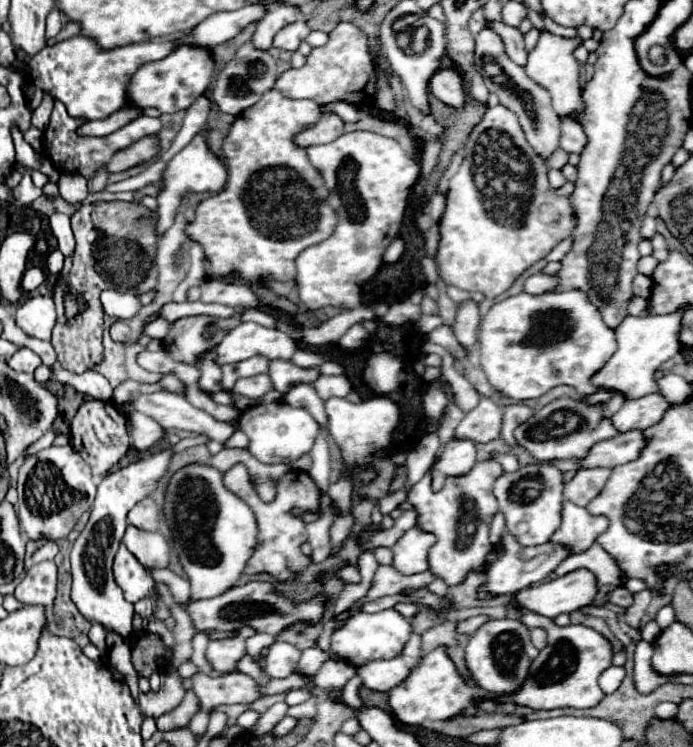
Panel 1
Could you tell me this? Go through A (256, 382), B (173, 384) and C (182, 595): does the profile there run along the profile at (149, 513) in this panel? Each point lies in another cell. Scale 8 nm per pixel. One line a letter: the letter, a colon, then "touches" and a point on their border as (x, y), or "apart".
A: apart
B: apart
C: apart

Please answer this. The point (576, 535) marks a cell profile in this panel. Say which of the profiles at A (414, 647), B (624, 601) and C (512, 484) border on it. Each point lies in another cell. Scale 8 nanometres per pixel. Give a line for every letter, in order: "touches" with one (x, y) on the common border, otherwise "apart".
A: apart
B: apart
C: touches (560, 521)

